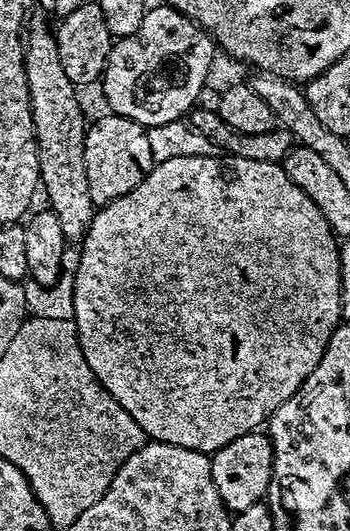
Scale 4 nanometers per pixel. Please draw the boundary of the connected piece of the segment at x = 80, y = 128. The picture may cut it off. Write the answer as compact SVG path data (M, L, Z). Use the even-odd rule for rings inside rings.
M31 19L28 31L24 36L24 51L26 53L26 77L28 78L28 94L34 119L34 137L38 143L38 174L40 188L46 191L49 211L60 218L60 226L64 229L67 242L80 242L86 236L88 226L92 222L96 205L92 202L92 193L88 190L88 174L84 171L84 140L88 120L82 117L82 108L78 105L79 89L64 74L64 66L60 66L60 54L56 50L54 32L46 29L42 20Z

